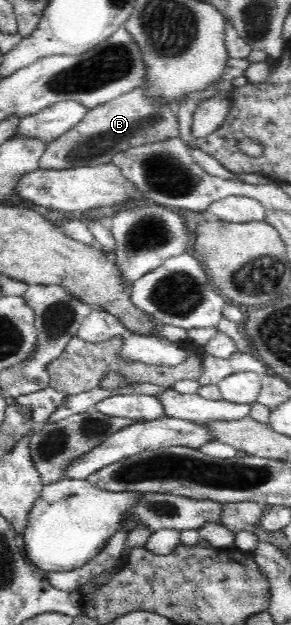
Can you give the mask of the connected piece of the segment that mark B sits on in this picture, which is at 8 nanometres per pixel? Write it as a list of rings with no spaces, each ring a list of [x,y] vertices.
[[[144,86],[116,97],[114,101],[87,111],[64,135],[45,145],[39,161],[40,169],[68,169],[84,164],[110,161],[115,153],[145,145],[152,138],[177,138],[180,135],[177,114],[170,105],[159,105],[145,99]]]

